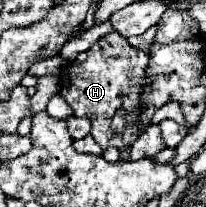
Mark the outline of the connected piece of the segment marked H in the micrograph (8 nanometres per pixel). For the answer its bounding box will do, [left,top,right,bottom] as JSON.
[59,32,149,150]

